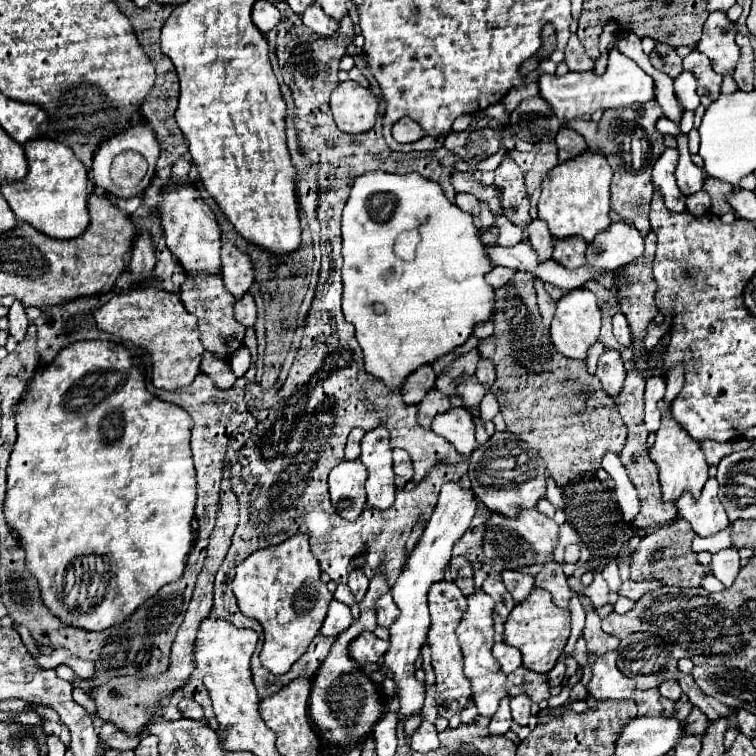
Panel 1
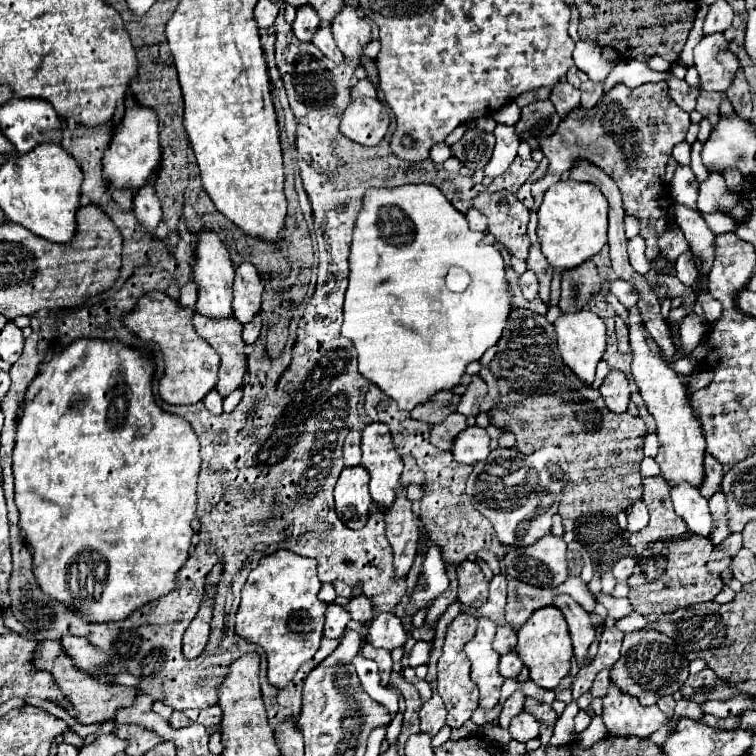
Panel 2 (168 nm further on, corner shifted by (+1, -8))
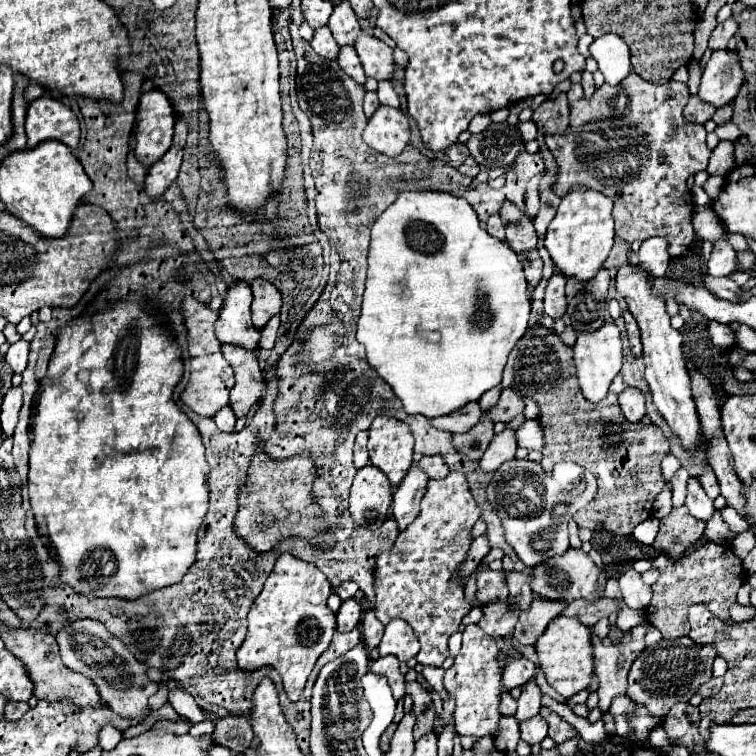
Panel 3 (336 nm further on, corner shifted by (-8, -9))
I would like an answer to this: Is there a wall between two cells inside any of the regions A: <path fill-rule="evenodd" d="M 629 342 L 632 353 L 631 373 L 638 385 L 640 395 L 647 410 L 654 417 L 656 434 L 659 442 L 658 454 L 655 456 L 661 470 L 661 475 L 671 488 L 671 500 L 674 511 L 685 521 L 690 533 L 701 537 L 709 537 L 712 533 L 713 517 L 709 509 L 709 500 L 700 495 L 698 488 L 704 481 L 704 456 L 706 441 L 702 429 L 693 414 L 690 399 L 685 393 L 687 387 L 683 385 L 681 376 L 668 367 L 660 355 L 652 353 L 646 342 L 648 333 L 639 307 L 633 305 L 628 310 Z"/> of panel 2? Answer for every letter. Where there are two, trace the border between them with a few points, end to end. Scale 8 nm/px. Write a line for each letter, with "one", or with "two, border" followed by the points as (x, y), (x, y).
A: two, border (670, 487), (684, 482), (697, 488)

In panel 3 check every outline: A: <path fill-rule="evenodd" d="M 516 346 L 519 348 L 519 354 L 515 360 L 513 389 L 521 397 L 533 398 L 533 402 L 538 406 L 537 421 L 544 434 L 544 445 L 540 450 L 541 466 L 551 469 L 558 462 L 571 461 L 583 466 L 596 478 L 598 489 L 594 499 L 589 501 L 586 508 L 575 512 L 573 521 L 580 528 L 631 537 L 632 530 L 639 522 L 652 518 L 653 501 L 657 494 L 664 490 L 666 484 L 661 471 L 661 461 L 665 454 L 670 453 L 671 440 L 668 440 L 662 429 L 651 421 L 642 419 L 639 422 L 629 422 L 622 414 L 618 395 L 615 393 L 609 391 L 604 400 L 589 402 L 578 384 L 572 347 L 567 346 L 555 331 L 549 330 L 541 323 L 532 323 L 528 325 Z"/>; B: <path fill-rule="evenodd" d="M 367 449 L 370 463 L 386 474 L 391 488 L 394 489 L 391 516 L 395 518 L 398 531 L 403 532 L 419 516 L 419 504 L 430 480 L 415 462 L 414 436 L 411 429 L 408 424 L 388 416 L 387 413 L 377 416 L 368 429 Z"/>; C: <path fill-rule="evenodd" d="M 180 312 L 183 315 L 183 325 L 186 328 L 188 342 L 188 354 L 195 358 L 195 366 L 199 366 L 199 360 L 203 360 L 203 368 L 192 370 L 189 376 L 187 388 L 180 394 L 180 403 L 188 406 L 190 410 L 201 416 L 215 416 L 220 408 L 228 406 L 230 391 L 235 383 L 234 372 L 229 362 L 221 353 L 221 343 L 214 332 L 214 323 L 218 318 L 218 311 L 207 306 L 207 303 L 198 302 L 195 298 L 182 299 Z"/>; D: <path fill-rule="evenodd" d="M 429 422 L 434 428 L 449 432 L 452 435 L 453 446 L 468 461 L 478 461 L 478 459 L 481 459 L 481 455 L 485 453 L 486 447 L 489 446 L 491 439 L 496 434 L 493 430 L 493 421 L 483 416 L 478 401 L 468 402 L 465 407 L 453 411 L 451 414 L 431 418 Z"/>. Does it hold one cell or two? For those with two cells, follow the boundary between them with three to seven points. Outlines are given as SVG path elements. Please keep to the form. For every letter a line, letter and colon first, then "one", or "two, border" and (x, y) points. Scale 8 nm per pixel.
A: one
B: two, border (415, 462), (410, 466), (408, 472), (395, 489)
C: one
D: two, border (482, 415), (469, 429), (451, 434)

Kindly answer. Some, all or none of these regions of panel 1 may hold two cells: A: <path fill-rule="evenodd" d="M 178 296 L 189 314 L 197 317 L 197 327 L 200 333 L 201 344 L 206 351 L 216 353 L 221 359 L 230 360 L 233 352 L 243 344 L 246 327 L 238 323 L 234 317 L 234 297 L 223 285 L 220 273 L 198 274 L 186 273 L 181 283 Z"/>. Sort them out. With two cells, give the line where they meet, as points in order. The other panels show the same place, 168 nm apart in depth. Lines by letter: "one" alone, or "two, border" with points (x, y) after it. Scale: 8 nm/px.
A: one

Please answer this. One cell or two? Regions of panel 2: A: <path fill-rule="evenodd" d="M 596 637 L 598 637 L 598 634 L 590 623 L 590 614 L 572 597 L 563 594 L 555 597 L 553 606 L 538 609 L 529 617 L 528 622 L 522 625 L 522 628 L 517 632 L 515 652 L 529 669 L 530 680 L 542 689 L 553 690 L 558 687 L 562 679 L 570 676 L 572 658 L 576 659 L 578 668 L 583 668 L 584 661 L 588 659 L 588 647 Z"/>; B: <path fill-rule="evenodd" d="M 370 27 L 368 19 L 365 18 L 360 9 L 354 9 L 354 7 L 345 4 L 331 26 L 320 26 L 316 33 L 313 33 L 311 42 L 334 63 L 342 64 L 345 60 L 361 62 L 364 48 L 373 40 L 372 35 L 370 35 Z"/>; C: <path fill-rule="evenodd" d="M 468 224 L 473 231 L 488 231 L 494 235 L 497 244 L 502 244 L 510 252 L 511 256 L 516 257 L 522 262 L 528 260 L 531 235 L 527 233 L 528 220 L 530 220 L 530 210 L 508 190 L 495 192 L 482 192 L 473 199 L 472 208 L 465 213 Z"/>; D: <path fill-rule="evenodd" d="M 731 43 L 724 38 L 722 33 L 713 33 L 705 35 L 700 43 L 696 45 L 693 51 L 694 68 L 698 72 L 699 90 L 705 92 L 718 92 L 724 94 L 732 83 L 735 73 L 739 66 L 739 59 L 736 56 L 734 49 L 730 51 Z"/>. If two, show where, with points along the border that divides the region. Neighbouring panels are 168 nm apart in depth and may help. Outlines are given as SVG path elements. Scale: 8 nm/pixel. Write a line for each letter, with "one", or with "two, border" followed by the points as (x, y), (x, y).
A: two, border (553, 606), (565, 618), (575, 657)
B: two, border (331, 26), (330, 29), (334, 42), (345, 59)
C: two, border (473, 206), (485, 216), (487, 230)
D: one

